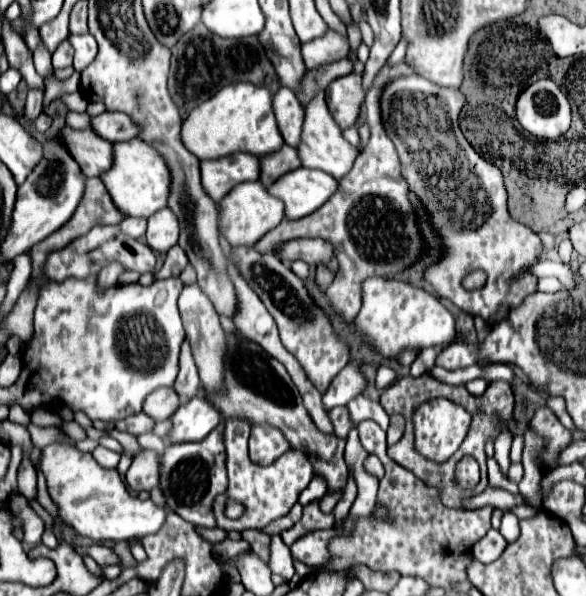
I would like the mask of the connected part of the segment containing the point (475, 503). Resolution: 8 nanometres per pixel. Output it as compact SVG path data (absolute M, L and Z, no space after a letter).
M487 488L485 492L481 492L479 496L467 500L465 508L473 510L473 508L481 508L481 506L495 506L501 508L505 512L509 512L513 506L517 504L527 504L527 500L521 494L511 494L507 490L497 490L497 488Z

